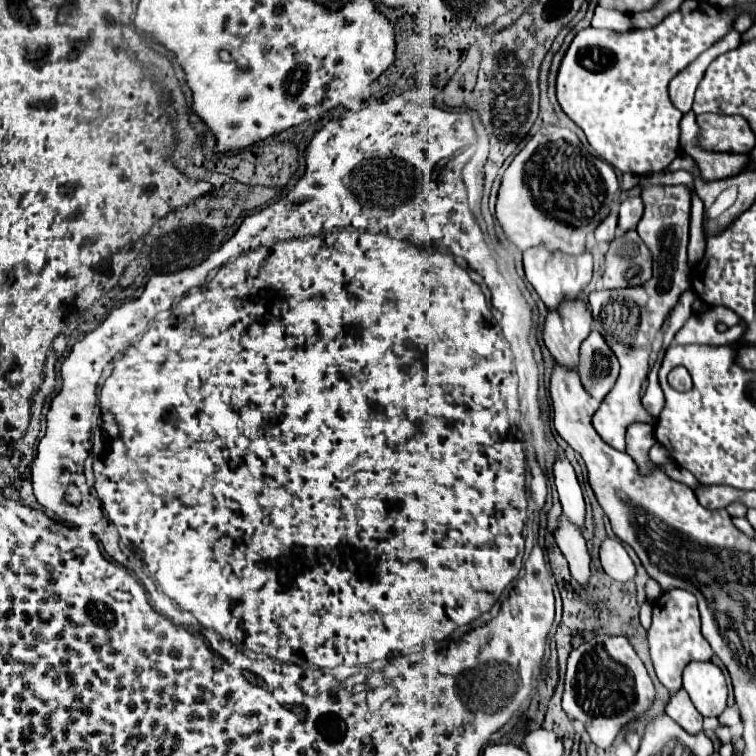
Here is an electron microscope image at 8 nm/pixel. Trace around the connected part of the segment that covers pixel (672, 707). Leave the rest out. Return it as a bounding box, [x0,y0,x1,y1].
[665,690,703,734]

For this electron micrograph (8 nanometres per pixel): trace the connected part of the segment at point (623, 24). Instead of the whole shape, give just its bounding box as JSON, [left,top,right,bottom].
[591,6,633,30]

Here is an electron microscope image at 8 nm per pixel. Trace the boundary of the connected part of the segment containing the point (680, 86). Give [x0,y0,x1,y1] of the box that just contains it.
[669,56,707,112]

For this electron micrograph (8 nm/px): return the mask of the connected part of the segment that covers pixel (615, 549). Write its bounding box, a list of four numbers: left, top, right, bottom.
[601,538,635,582]

